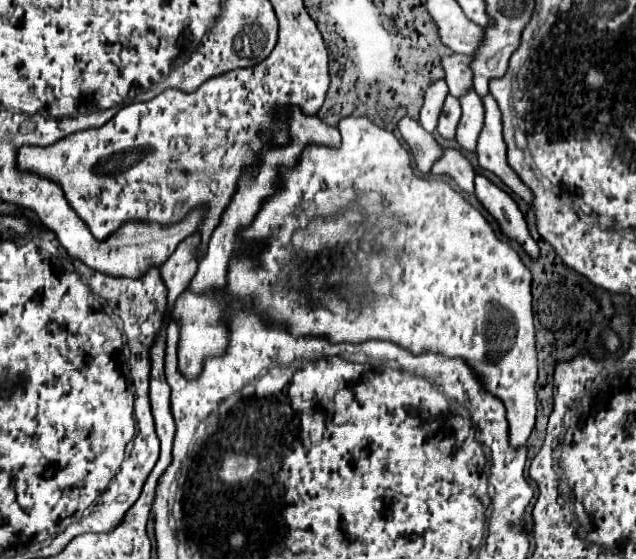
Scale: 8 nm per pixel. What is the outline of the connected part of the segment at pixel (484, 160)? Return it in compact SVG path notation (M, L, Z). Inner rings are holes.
M491 94L481 96L485 106L485 124L477 140L477 156L481 168L497 174L503 184L507 184L517 196L521 196L527 204L531 202L533 194L525 188L525 184L519 180L519 176L509 168L507 156L505 156L505 142L501 136L501 112Z

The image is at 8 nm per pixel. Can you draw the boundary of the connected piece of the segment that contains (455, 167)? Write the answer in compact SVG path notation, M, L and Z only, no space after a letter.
M443 148L443 154L433 164L431 174L435 174L435 176L447 174L449 178L453 178L459 184L459 188L463 188L465 192L473 194L475 170L473 170L471 162L463 156L463 152L457 150L457 148Z

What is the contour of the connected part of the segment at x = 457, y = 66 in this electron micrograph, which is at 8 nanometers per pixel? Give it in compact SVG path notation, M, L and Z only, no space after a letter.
M449 54L441 58L441 68L445 72L445 82L449 86L449 92L459 98L467 88L471 88L471 70L465 54Z

